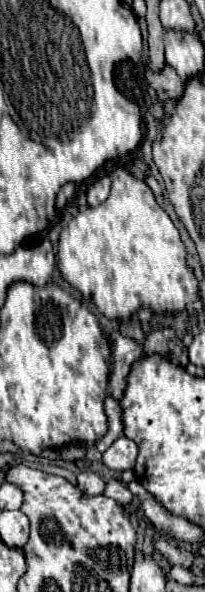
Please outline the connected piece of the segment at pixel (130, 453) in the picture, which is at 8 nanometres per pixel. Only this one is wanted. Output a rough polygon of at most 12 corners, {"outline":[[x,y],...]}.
{"outline":[[120,436],[102,456],[118,472],[132,470],[138,456],[134,440]]}

